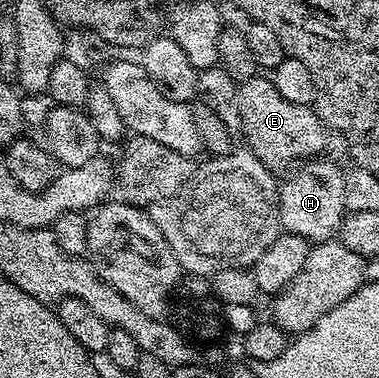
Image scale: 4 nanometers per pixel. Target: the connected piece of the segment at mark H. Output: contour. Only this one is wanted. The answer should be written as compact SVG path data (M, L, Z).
M309 158L295 165L278 184L281 229L289 236L301 236L312 244L333 239L346 215L345 169L339 168L335 159L324 159Z

